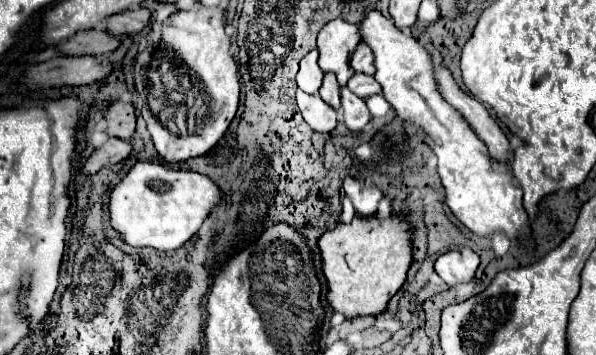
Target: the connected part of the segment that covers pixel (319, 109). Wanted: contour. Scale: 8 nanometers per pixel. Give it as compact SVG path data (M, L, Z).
M297 90L297 104L299 104L299 110L301 110L305 122L315 132L329 134L335 130L337 112L325 100L321 100L321 96L317 96L317 94L311 96L311 94L305 94L303 90Z

